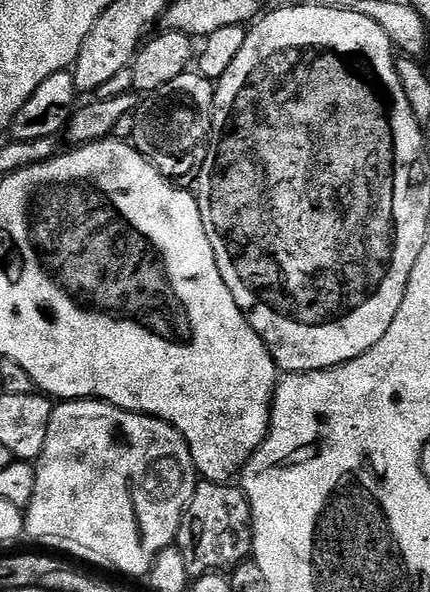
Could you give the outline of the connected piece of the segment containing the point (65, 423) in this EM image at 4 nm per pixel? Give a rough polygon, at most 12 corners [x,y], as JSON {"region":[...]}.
{"region":[[55,406],[25,538],[149,576],[200,476],[170,423]]}

